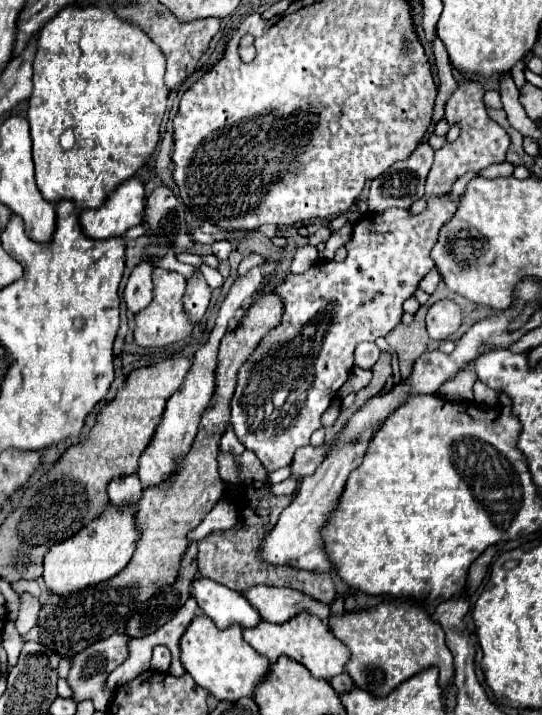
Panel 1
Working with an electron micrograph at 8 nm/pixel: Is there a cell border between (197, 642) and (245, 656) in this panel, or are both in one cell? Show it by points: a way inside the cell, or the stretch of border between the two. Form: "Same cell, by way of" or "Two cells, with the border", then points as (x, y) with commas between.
Same cell, by way of (196, 653), (225, 655)

